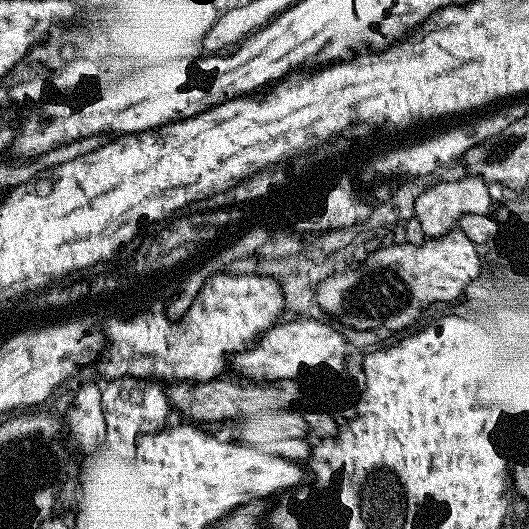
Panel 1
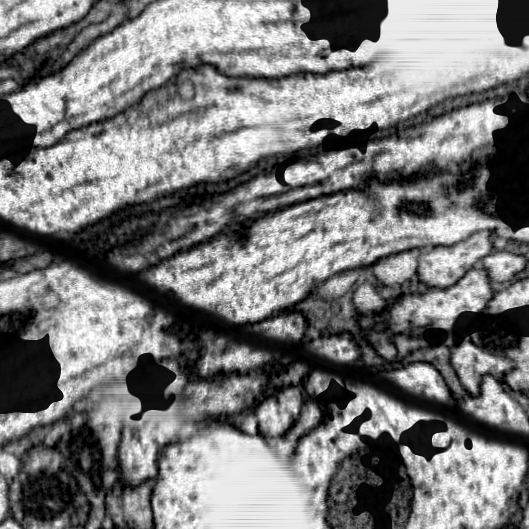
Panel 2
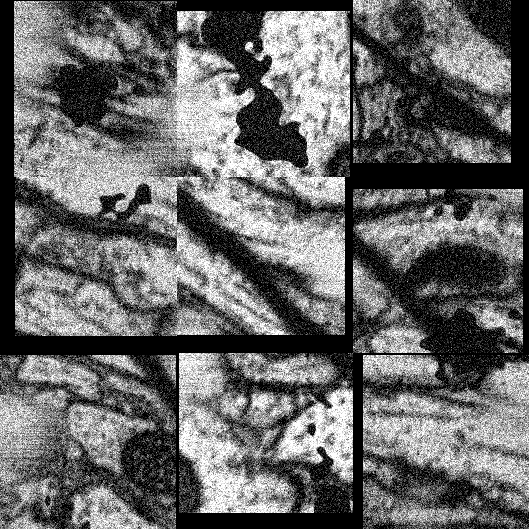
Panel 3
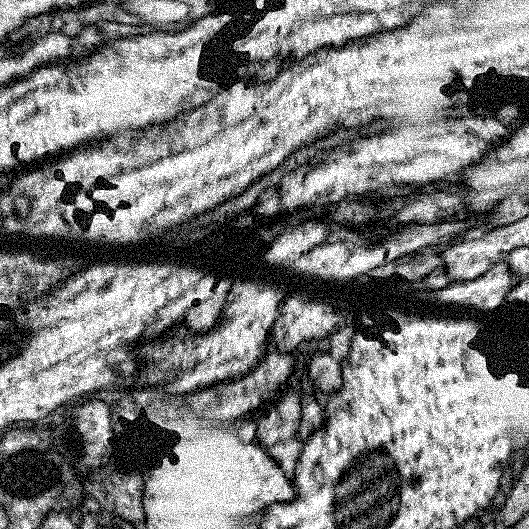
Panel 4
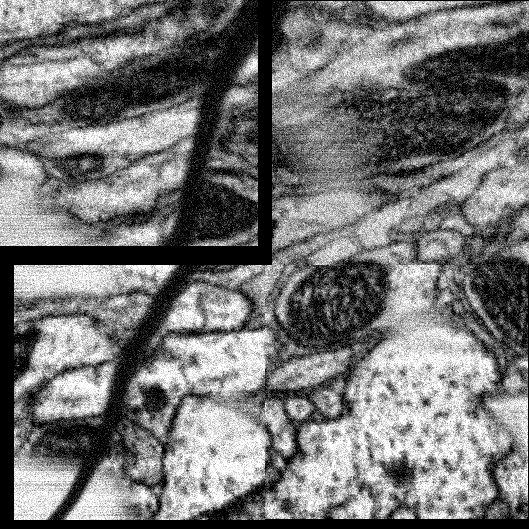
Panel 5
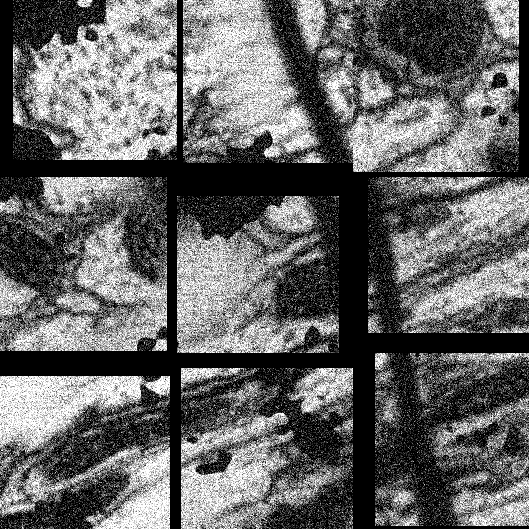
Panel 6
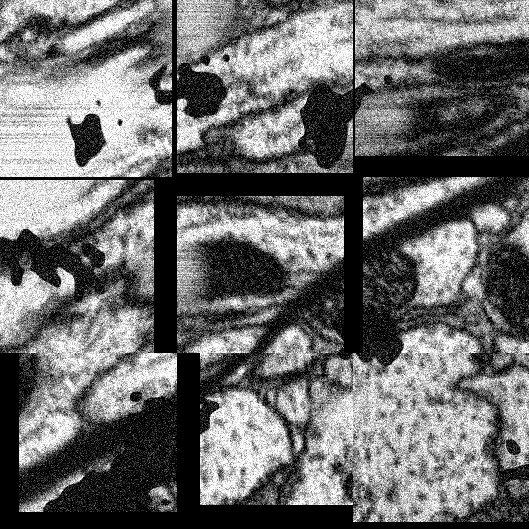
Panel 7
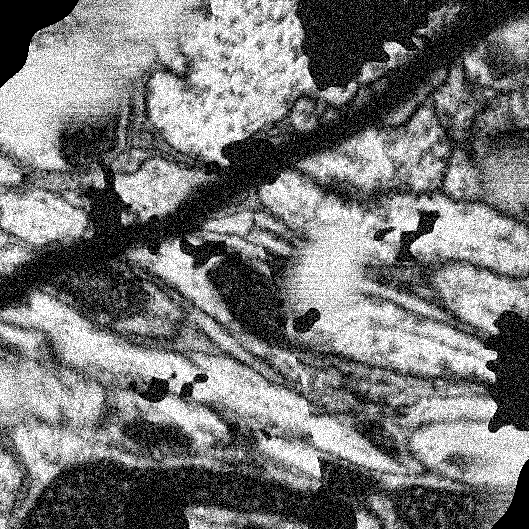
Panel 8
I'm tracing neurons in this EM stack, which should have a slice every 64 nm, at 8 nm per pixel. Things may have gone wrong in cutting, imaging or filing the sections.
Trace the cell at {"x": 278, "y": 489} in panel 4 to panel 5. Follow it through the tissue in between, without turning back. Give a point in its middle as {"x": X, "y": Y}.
{"x": 217, "y": 456}

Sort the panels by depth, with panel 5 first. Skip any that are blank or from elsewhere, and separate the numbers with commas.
5, 8, 6, 7, 3, 1, 4, 2

